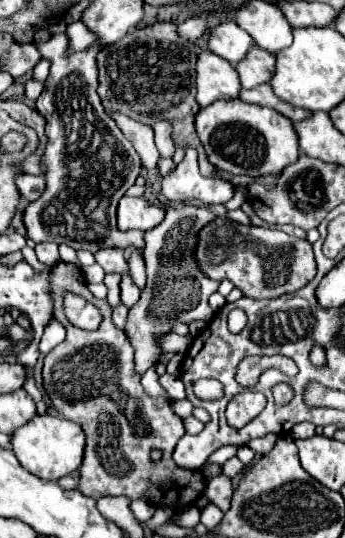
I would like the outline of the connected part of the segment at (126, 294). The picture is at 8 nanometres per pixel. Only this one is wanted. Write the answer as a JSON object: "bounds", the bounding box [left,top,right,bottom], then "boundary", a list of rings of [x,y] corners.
{"bounds":[121,274,141,308],"boundary":[[[129,274],[123,276],[123,278],[121,278],[121,300],[123,300],[123,304],[125,304],[127,308],[135,306],[135,302],[139,300],[139,294],[141,294],[141,290],[133,284],[133,280],[129,278]]]}

